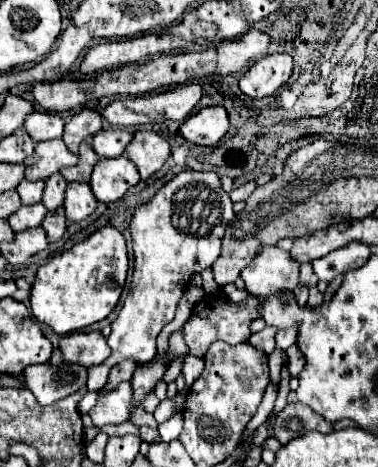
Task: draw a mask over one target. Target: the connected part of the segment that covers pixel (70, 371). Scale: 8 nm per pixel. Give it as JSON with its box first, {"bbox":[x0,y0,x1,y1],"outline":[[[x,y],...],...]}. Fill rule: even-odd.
{"bbox":[22,363,86,405],"outline":[[[74,363],[30,365],[22,371],[24,385],[40,405],[52,405],[86,385],[86,367]]]}

